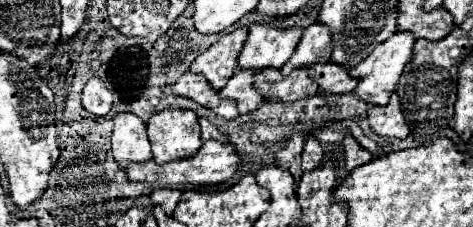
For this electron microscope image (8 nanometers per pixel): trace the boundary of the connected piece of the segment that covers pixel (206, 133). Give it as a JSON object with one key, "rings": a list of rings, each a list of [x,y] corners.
{"rings":[[[199,118],[199,124],[201,124],[201,140],[217,140],[217,142],[227,142],[227,136],[221,134],[209,120],[205,118]]]}

